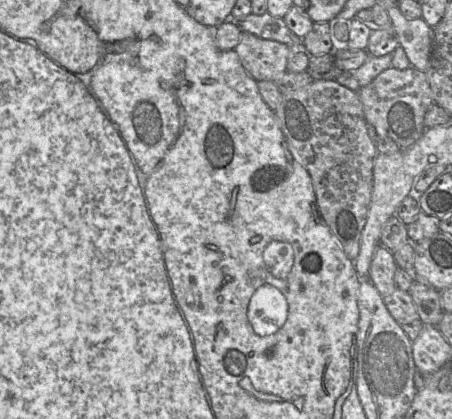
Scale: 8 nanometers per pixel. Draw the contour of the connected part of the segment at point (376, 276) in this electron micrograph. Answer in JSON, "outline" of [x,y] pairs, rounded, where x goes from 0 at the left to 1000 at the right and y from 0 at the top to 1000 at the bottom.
{"outline":[[[836,585],[823,613],[814,666],[847,709],[867,702],[878,687],[872,671],[876,642],[878,630],[869,601]]]}

